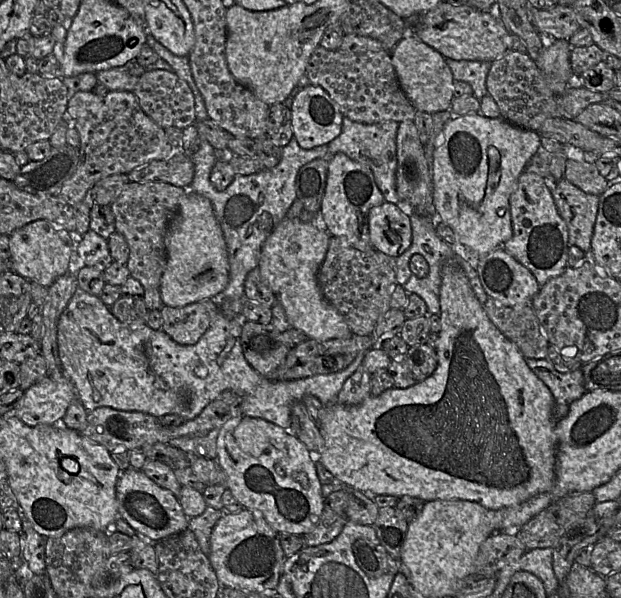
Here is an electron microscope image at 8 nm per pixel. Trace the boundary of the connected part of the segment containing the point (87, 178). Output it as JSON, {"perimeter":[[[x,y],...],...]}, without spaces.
{"perimeter":[[[78,91],[69,97],[66,118],[80,135],[79,163],[59,193],[59,196],[71,206],[83,201],[87,191],[99,180],[112,174],[128,174],[133,169],[152,161],[165,160],[176,151],[169,143],[165,129],[142,110],[137,97],[131,91],[109,91],[103,96],[93,91]]]}

